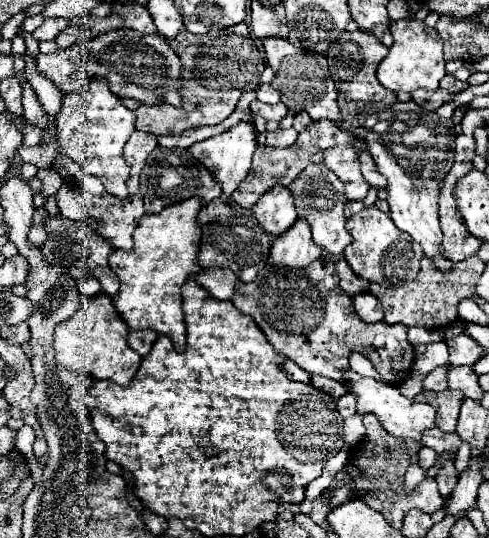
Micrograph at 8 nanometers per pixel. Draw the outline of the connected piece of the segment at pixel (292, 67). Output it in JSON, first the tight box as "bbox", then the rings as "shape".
{"bbox":[263,37,343,129],"shape":[[[279,37],[267,39],[263,43],[263,47],[267,53],[267,63],[275,71],[275,79],[271,81],[271,85],[281,93],[281,101],[289,107],[289,111],[291,113],[305,111],[315,121],[329,119],[331,123],[335,123],[335,127],[343,129],[341,127],[343,119],[341,119],[341,111],[339,111],[339,103],[337,103],[339,93],[335,91],[335,85],[331,83],[331,75],[327,69],[327,57],[319,55],[319,53],[303,51],[303,49],[291,45],[287,39],[279,39]]]}

